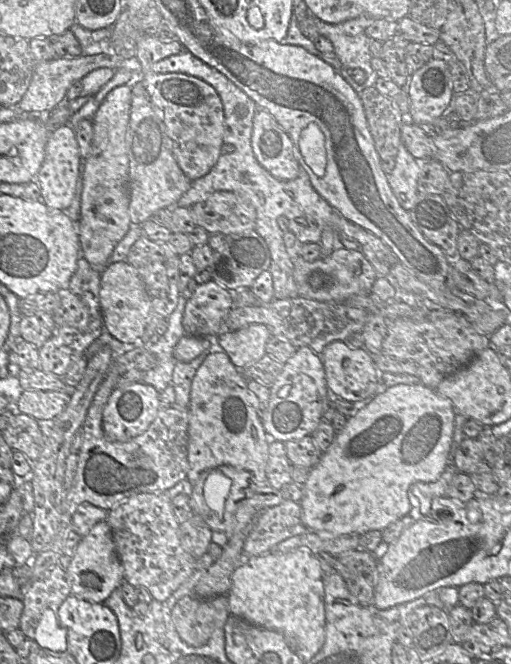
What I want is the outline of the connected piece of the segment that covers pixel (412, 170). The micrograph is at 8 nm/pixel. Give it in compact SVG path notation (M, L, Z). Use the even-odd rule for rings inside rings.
M403 143L395 160L396 165L388 175L388 182L402 208L410 211L418 196L418 179L422 162L414 158Z

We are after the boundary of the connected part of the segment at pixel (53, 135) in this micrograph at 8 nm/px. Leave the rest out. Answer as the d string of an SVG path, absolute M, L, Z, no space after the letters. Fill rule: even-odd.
M64 124L49 134L42 165L34 180L41 190L42 202L49 210L66 211L71 205L79 176L80 148L74 128Z

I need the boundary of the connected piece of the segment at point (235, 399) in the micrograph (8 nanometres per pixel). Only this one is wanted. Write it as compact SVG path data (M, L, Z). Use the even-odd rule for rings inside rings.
M225 351L209 353L198 368L192 380L188 412L187 479L192 485L204 472L224 465L249 471L257 483L268 483L270 438L258 416L258 398L249 390L241 370L234 366Z

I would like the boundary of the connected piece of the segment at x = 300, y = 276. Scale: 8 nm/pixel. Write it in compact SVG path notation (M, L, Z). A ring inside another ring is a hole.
M335 249L327 257L307 261L294 257L294 280L299 297L321 302L344 302L349 296L365 293L373 286L378 274L360 250Z

